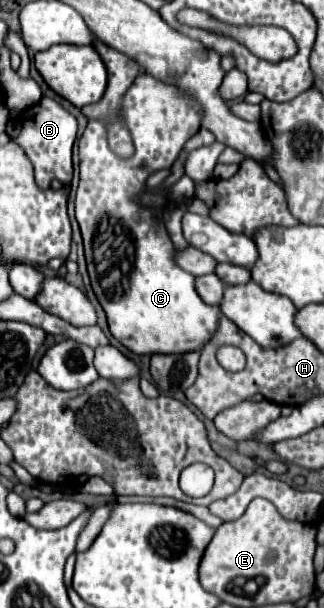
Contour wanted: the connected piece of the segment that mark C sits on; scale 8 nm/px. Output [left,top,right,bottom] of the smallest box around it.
[76,74,222,356]

